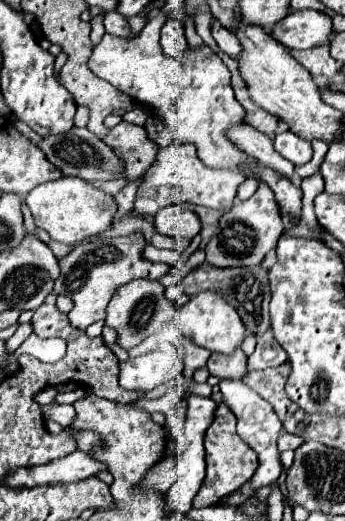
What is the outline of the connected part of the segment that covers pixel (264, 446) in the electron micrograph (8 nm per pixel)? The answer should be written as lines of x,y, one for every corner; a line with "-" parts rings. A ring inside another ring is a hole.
220,381
220,393
222,393
222,403
230,407
238,419
238,435
258,453
258,459
260,459
260,467
256,469
254,477
248,481
248,487
244,487
244,491
238,491
236,495
228,495
220,499
222,505
228,505
228,503
242,503
244,499
252,495
252,491
258,491
260,487
268,487
280,477
282,465
280,465
280,455
276,449
276,439
278,439
278,431
282,429
282,423
278,415
274,413
272,405
264,401
256,391
252,391
244,381

